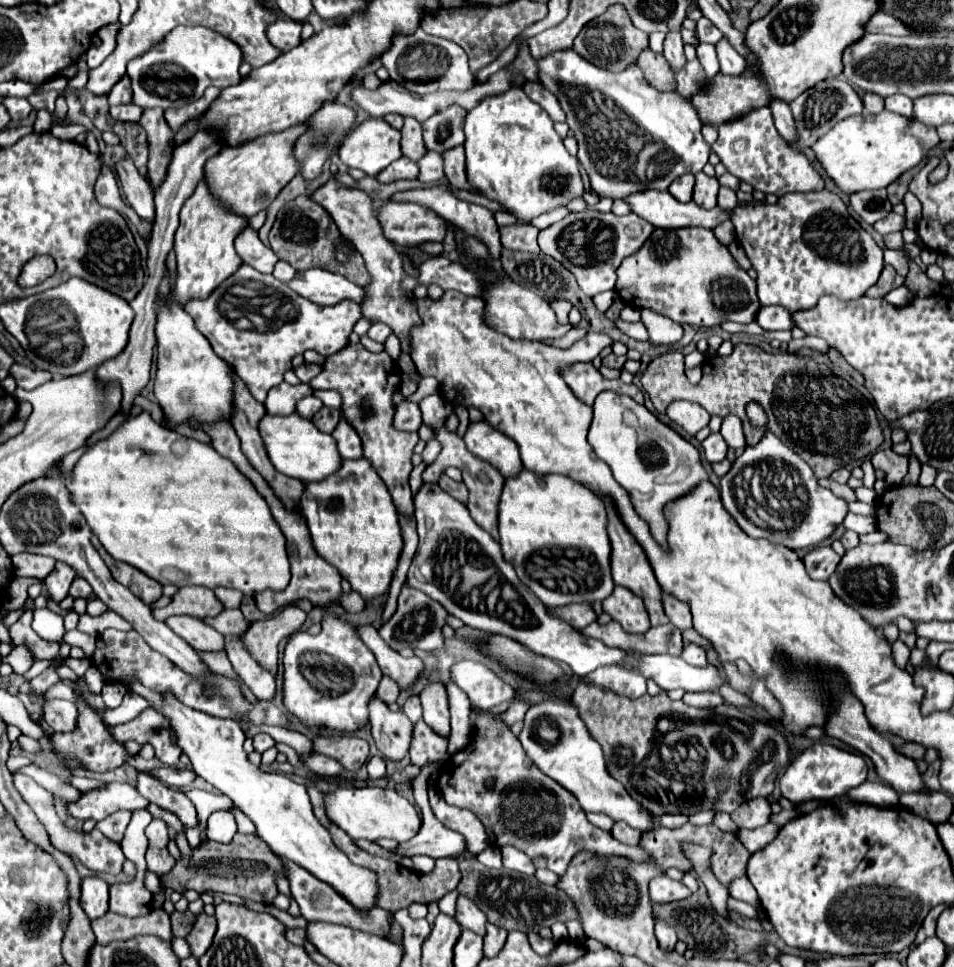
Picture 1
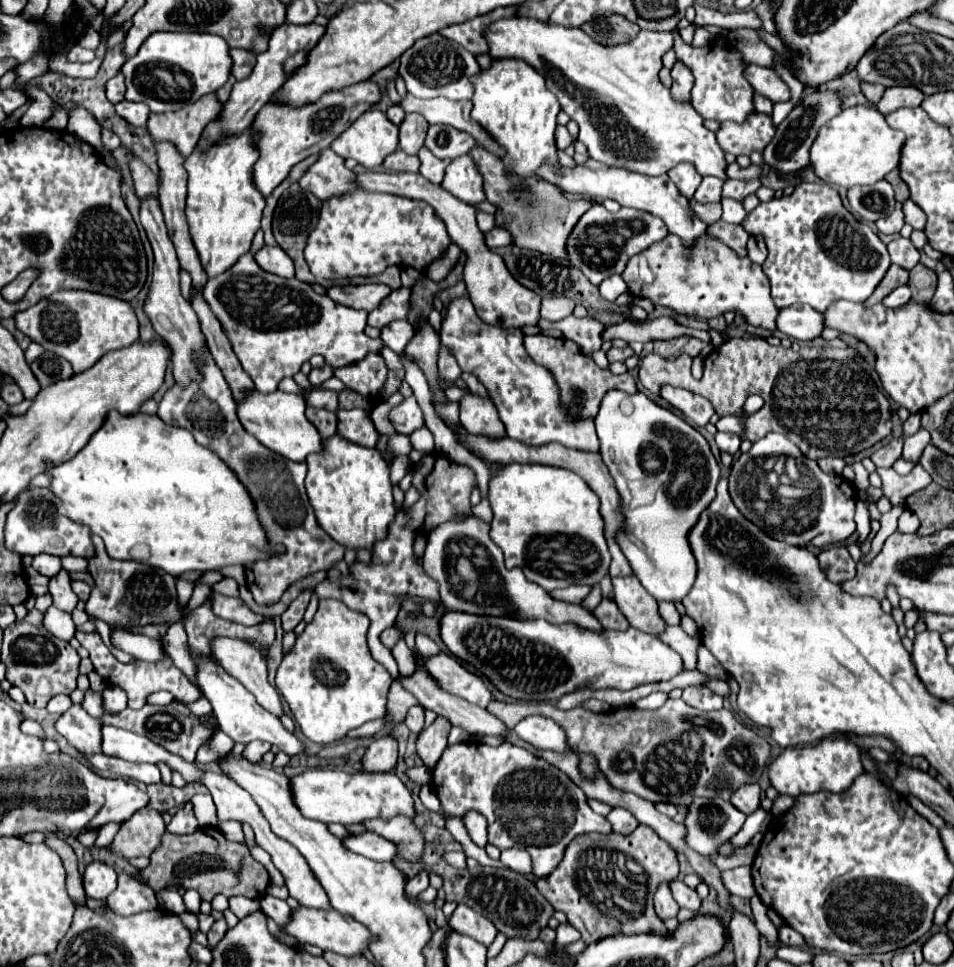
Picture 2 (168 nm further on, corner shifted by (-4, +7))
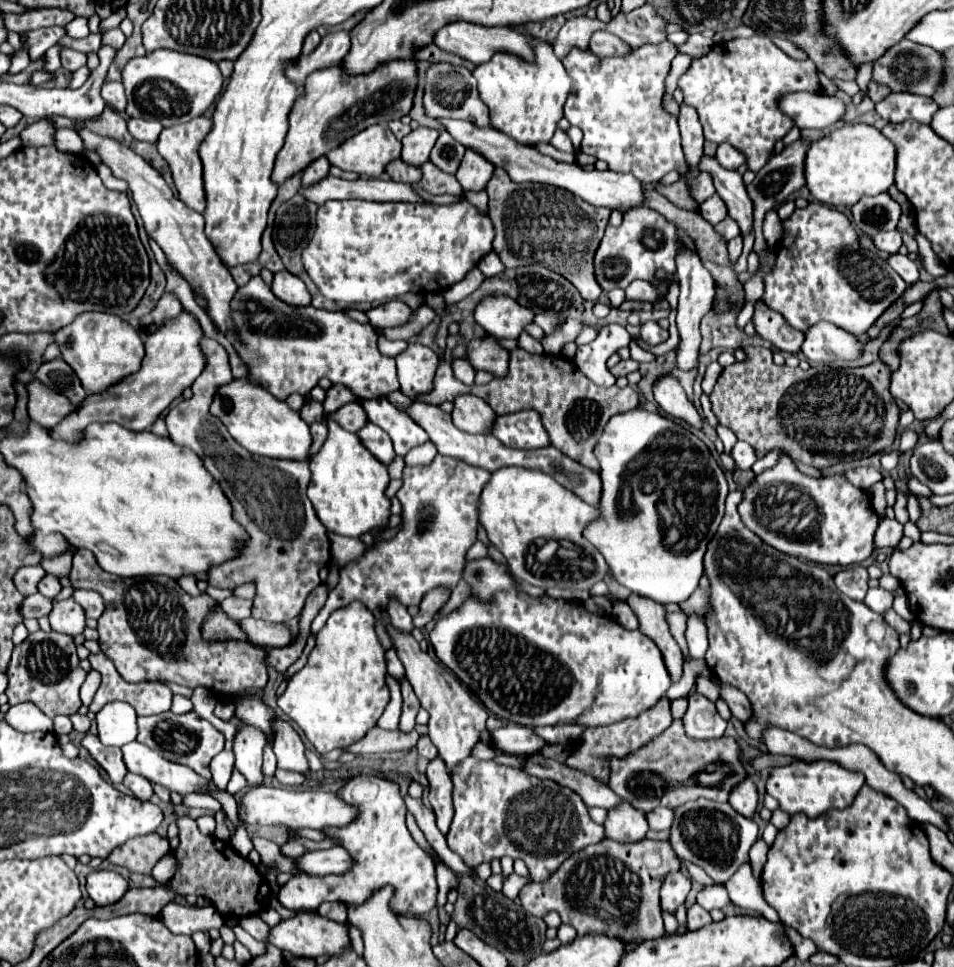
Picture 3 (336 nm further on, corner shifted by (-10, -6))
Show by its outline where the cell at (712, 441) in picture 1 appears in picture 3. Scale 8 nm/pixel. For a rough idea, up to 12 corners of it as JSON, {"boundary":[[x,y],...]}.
{"boundary":[[736,442],[730,450],[740,470],[750,470],[756,462],[754,448],[746,442]]}

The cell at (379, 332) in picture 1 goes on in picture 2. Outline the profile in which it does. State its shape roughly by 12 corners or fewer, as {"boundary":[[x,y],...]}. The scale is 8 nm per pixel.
{"boundary":[[406,319],[392,321],[380,337],[396,353],[404,353],[414,337]]}

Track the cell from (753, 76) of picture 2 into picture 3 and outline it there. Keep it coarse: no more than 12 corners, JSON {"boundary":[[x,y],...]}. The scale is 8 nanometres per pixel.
{"boundary":[[790,92],[778,108],[800,128],[826,128],[842,118],[838,98]]}

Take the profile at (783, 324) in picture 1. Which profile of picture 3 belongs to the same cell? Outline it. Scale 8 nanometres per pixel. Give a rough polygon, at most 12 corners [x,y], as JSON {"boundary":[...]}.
{"boundary":[[818,322],[804,330],[800,352],[810,362],[854,360],[856,336]]}

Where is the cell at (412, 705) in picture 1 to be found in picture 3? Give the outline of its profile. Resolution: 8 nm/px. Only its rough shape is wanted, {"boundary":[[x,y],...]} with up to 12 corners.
{"boundary":[[420,736],[416,750],[432,760],[438,754],[428,736]]}

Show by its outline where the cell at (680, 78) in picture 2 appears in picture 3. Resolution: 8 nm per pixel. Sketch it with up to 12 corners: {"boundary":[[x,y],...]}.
{"boundary":[[680,104],[680,124],[686,162],[698,166],[704,134],[698,112]]}

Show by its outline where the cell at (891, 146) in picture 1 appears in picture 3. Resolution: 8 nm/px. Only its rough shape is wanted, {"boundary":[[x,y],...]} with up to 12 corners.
{"boundary":[[852,122],[812,142],[806,186],[854,206],[894,184],[896,146]]}

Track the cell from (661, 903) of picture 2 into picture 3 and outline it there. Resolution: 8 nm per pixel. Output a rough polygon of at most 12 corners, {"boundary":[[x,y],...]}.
{"boundary":[[684,872],[668,874],[660,890],[660,906],[674,914],[690,892]]}

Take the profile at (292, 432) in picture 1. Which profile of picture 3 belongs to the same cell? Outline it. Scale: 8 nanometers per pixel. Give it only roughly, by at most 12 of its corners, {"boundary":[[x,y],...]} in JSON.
{"boundary":[[250,380],[212,410],[248,452],[310,458],[310,426]]}

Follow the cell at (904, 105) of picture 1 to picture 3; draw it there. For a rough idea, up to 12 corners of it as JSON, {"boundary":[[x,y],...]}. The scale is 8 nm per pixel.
{"boundary":[[888,94],[876,112],[888,122],[928,124],[938,104],[932,98]]}

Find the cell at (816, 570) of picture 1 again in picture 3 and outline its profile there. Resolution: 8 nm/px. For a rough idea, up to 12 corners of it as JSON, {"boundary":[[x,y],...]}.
{"boundary":[[848,566],[834,574],[834,584],[852,600],[868,590],[864,566]]}

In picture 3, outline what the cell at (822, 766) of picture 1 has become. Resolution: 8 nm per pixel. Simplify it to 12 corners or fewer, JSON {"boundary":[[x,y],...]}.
{"boundary":[[830,760],[774,768],[766,792],[788,814],[846,808],[864,784]]}

